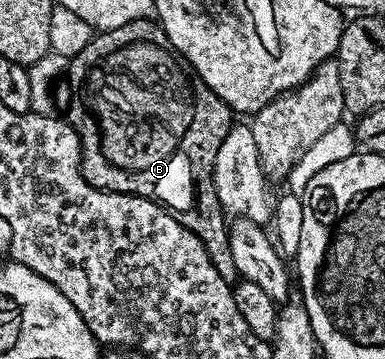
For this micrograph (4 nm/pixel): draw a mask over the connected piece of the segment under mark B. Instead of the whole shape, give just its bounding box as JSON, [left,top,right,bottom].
[66,18,238,284]

